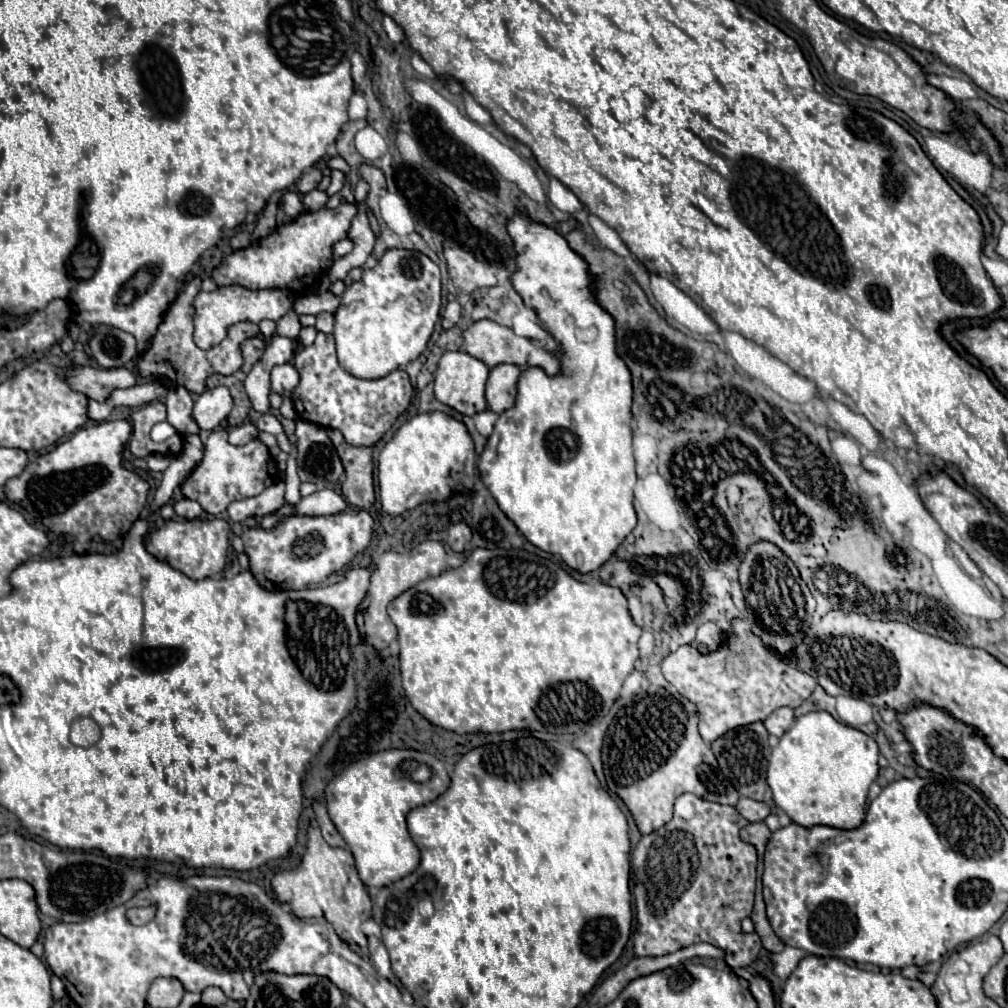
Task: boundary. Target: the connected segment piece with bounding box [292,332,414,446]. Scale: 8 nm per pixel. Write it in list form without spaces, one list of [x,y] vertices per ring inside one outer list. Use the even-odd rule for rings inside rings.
[[[318,332],[314,344],[300,348],[294,356],[294,368],[300,374],[300,384],[292,396],[298,418],[340,430],[344,440],[352,446],[372,446],[384,438],[396,418],[408,408],[414,394],[408,374],[402,370],[394,370],[378,380],[360,380],[348,374],[338,364],[332,334]]]

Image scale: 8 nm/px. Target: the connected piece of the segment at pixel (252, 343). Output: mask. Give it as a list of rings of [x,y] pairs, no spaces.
[[[248,338],[244,344],[242,344],[242,354],[244,354],[244,366],[242,366],[242,372],[248,374],[250,368],[262,358],[262,352],[266,350],[266,342],[262,338]]]

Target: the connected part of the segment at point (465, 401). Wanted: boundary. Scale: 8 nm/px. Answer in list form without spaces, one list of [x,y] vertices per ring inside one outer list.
[[[446,352],[438,362],[438,372],[434,378],[434,394],[442,404],[454,408],[456,412],[460,412],[464,416],[474,416],[488,408],[486,396],[484,396],[488,374],[490,374],[490,370],[482,360],[478,360],[466,352]]]

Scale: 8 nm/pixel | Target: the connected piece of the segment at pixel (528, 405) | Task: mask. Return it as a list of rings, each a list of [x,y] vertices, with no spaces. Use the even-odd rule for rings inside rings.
[[[520,214],[510,218],[508,232],[514,238],[518,252],[514,288],[522,296],[524,304],[536,310],[544,326],[560,342],[560,348],[564,350],[564,356],[560,358],[564,372],[552,378],[546,376],[542,368],[528,368],[522,372],[518,380],[516,404],[500,414],[484,452],[480,454],[480,480],[490,490],[502,512],[510,516],[510,520],[530,544],[548,554],[560,556],[572,570],[588,574],[598,570],[636,526],[636,512],[632,504],[636,464],[632,450],[630,372],[626,364],[616,356],[612,316],[594,302],[594,294],[590,292],[592,276],[588,274],[586,262],[568,248],[568,242],[558,232],[544,224],[534,224]],[[554,428],[562,428],[566,432],[550,432]],[[574,452],[576,458],[566,460],[574,456]]]

